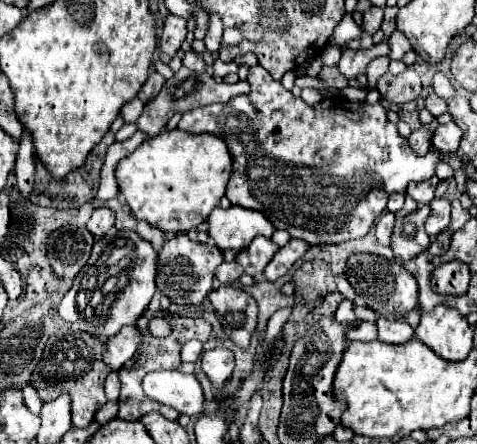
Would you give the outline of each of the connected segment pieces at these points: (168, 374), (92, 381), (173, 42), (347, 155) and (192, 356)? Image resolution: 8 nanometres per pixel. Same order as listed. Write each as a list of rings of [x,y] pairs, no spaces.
[[[157,371],[147,373],[143,379],[143,391],[147,397],[177,409],[179,413],[199,417],[203,413],[203,389],[193,373],[181,371]]]
[[[85,333],[51,335],[43,351],[43,359],[31,375],[31,381],[35,383],[41,401],[53,401],[63,391],[71,395],[71,415],[75,427],[87,427],[93,421],[97,407],[107,403],[103,383],[105,377],[111,373],[111,369],[109,365],[105,367],[103,353],[105,353],[105,343],[101,343],[93,335],[85,335]]]
[[[169,15],[165,19],[163,33],[159,37],[159,49],[163,53],[167,53],[169,57],[175,57],[177,49],[185,41],[185,35],[187,35],[187,27],[185,25],[187,25],[187,21],[183,17],[177,17],[177,15]]]
[[[261,65],[249,69],[247,81],[251,83],[249,95],[241,95],[225,105],[207,105],[187,111],[179,121],[179,129],[221,137],[233,153],[227,199],[233,205],[261,211],[275,229],[285,229],[291,237],[309,245],[329,245],[365,237],[377,215],[387,207],[389,195],[405,193],[411,181],[429,179],[435,173],[435,165],[441,161],[439,155],[431,151],[425,157],[413,155],[407,139],[399,137],[397,125],[387,119],[387,109],[381,101],[369,105],[337,95],[317,105],[307,105],[303,99],[293,97],[293,93],[287,91],[281,81],[275,81]]]
[[[189,341],[189,343],[185,343],[182,346],[181,360],[182,362],[195,363],[197,357],[199,357],[199,353],[201,353],[201,343],[199,341]]]

